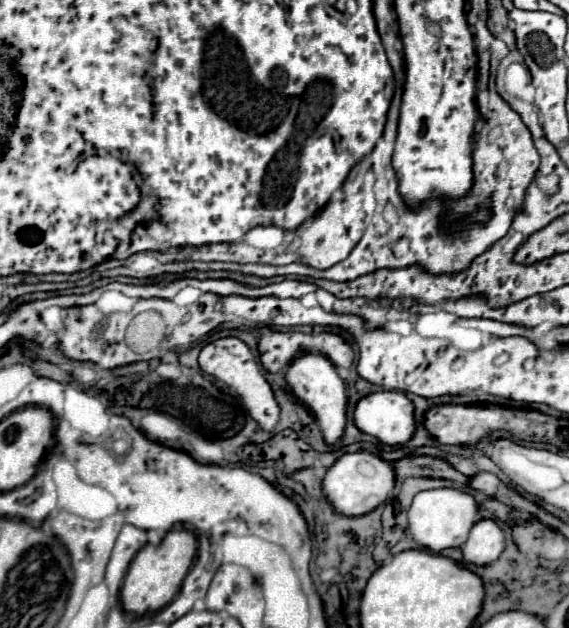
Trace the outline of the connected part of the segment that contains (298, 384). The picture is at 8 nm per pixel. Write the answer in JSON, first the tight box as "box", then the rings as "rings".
{"box":[285,353,349,445],"rings":[[[305,353],[305,355],[297,357],[297,359],[293,359],[291,367],[285,373],[285,379],[287,379],[289,387],[293,389],[293,395],[313,411],[325,441],[329,445],[335,445],[343,437],[343,433],[345,433],[347,401],[349,401],[349,397],[347,397],[347,385],[337,375],[337,371],[331,365],[331,361],[323,359],[323,355]]]}

